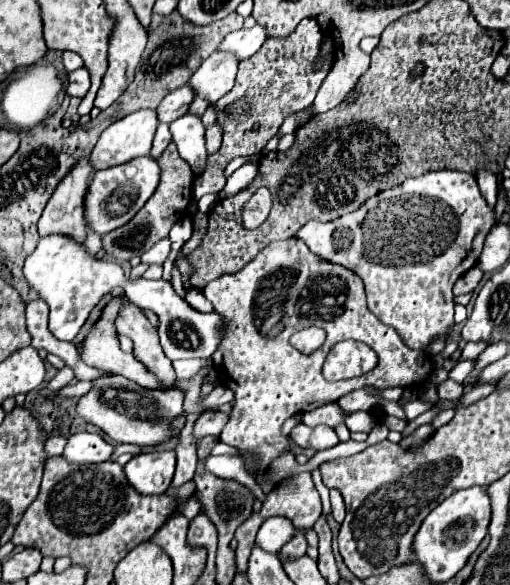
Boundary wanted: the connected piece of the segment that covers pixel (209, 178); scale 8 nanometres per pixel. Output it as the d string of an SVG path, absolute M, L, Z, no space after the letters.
M308 18L302 20L290 36L266 40L254 56L238 64L234 88L214 104L216 122L224 132L224 140L220 150L208 156L206 168L198 178L198 186L194 186L192 190L194 192L192 208L196 206L196 200L206 192L220 192L224 188L226 182L224 168L228 166L230 160L238 156L260 154L266 142L278 132L288 114L298 112L314 102L316 92L326 76L326 70L320 72L312 70L312 62L320 52L320 42L322 30L316 24L316 20Z

